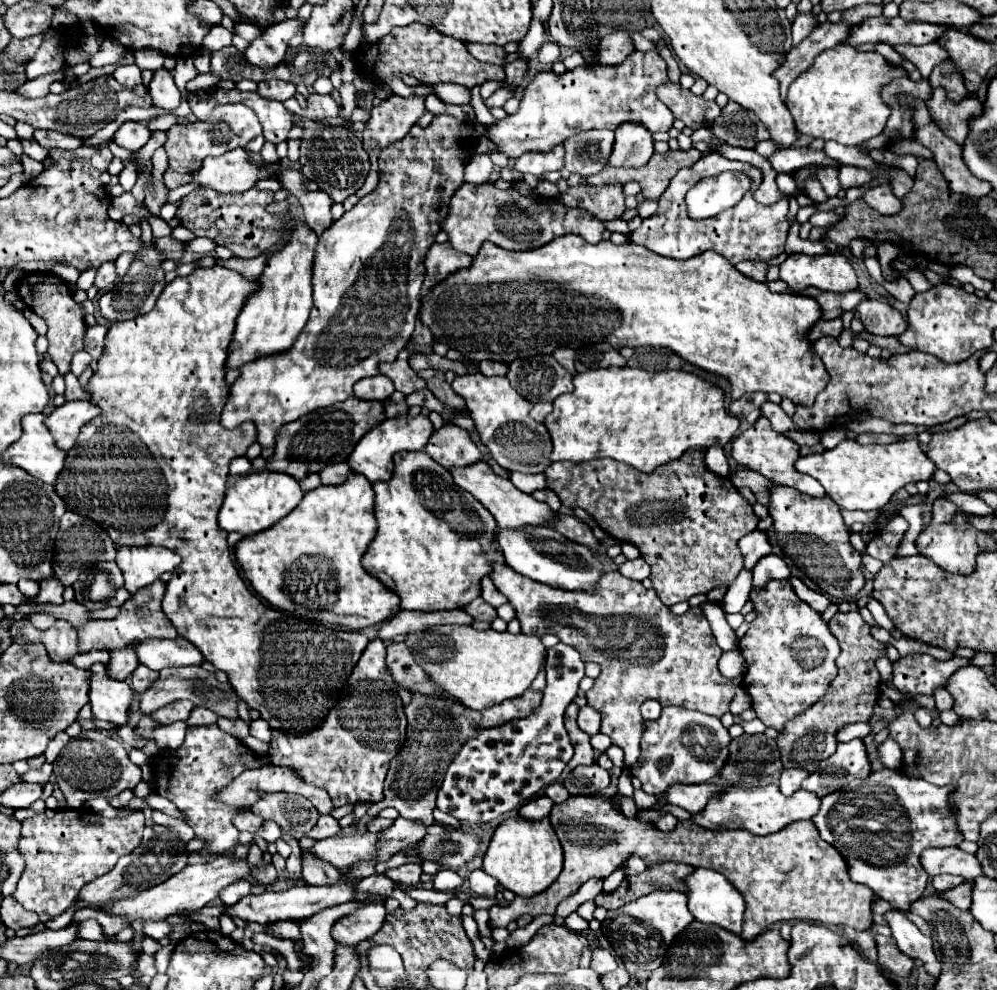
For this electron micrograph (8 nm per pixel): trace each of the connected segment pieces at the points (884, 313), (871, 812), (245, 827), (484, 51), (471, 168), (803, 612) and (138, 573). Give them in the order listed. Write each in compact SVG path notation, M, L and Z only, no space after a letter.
M867 299L857 307L857 311L865 329L873 335L901 335L907 329L903 315L885 301Z
M889 769L889 777L877 773L875 779L869 781L867 791L841 789L829 793L821 799L819 813L811 821L817 825L821 839L831 843L847 859L851 881L867 885L877 897L889 901L891 907L909 911L909 905L923 895L925 885L929 881L929 875L925 873L919 861L921 853L929 847L955 847L963 841L963 835L957 827L955 809L951 809L951 793L953 785L937 787L923 779L909 779L899 769Z
M243 811L243 813L237 813L235 819L233 819L233 825L239 829L239 831L251 831L251 833L257 833L263 825L263 817L257 817L255 813L251 811Z
M467 45L467 49L475 59L479 59L483 63L491 63L491 65L499 65L499 67L505 65L507 53L499 45Z
M487 153L475 155L473 161L469 161L465 167L465 183L473 183L473 185L487 183L491 173L493 173L493 163L489 155Z
M769 581L761 589L751 589L749 601L755 605L757 617L749 623L747 635L739 641L739 651L743 653L747 661L747 673L743 677L743 687L753 699L753 709L757 711L757 717L777 731L785 727L785 721L793 719L795 713L803 713L813 705L829 687L833 677L837 675L835 659L839 657L839 641L829 631L827 621L821 619L821 613L805 605L795 593L789 581Z
M145 545L145 547L119 547L117 565L125 577L125 589L133 595L141 587L159 579L161 573L173 571L181 557L165 547Z

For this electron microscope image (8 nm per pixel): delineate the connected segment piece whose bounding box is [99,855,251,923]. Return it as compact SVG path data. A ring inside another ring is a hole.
M221 855L221 857L215 857L213 861L187 865L181 873L169 877L169 881L163 881L161 885L155 885L151 889L143 889L133 897L119 899L111 907L101 907L99 911L107 913L107 915L125 917L127 923L133 923L137 919L141 919L141 921L163 921L169 915L183 913L183 911L199 911L199 909L211 905L225 885L229 885L231 881L237 881L237 879L245 879L249 873L251 873L251 869L249 869L247 859L235 859L233 855L231 857Z

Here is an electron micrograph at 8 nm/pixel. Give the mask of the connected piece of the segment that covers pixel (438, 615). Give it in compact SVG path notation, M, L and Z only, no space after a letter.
M453 609L453 611L399 611L393 619L385 621L379 629L379 639L391 639L397 635L407 635L415 631L425 631L435 625L445 625L445 623L459 623L459 625L471 625L475 619L467 615L463 609Z

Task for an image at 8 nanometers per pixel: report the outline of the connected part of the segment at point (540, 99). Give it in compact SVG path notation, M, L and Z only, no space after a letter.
M635 51L617 67L597 65L597 69L585 69L583 65L563 75L543 71L525 85L519 111L487 127L487 137L499 153L517 159L527 151L549 151L575 131L617 129L625 121L639 121L649 131L669 131L675 117L655 95L657 85L665 81L667 65L657 51Z

